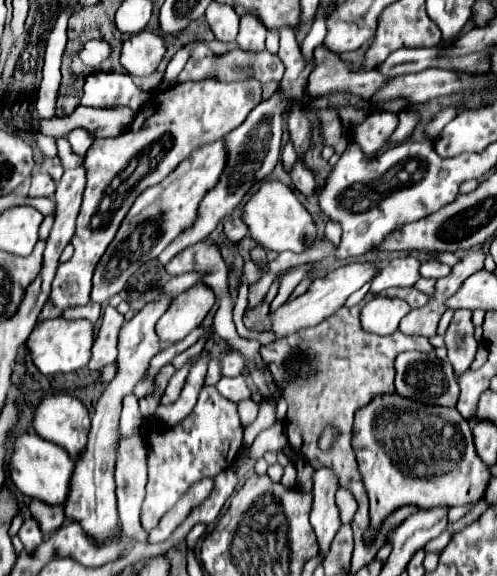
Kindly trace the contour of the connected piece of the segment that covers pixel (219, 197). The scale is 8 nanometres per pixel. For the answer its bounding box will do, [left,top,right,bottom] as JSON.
[158,28,312,265]

